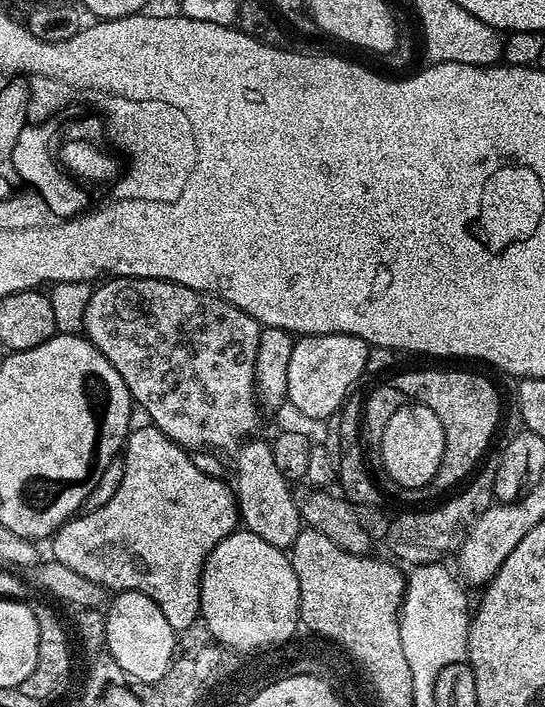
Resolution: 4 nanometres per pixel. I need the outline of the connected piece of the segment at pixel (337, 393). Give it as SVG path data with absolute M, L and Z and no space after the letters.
M335 332L321 336L301 336L291 351L287 367L287 403L293 404L308 420L335 417L349 399L352 387L365 375L369 345L362 338Z

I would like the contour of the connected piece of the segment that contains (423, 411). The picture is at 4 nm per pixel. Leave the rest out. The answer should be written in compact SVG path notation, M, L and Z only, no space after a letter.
M411 402L401 404L386 422L386 430L378 438L380 464L384 472L400 488L422 490L438 474L443 458L443 428L433 410Z

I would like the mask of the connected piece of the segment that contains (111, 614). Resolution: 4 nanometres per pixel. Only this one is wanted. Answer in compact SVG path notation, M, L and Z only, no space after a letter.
M115 593L106 608L105 628L105 649L112 661L135 680L149 686L159 684L166 670L170 670L178 647L178 634L166 622L166 614L162 614L160 607L146 594Z

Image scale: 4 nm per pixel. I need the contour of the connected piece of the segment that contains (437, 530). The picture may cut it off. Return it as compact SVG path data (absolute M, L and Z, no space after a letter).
M488 462L488 472L480 468L471 477L467 487L460 490L465 492L457 491L452 494L457 496L449 495L441 508L428 508L425 512L404 512L401 516L387 516L383 507L361 507L358 512L360 525L372 535L373 541L379 547L381 544L386 551L393 552L388 554L397 561L405 560L408 566L443 561L443 556L448 556L451 552L452 555L459 553L470 526L474 526L476 519L494 502L492 491L495 473L495 463Z

